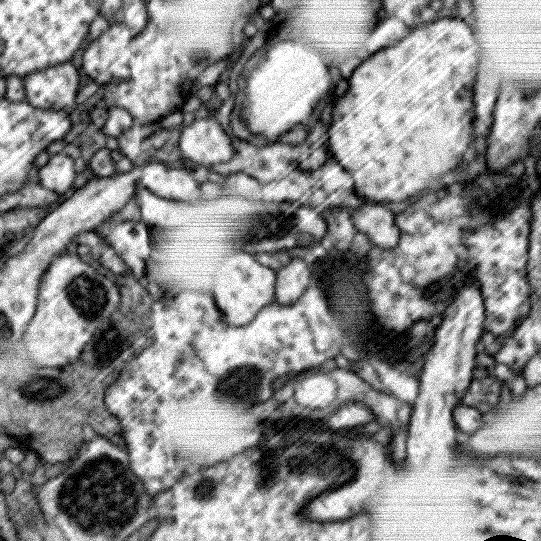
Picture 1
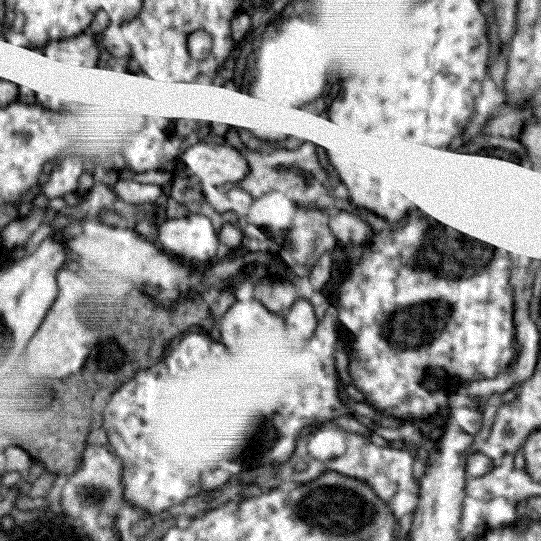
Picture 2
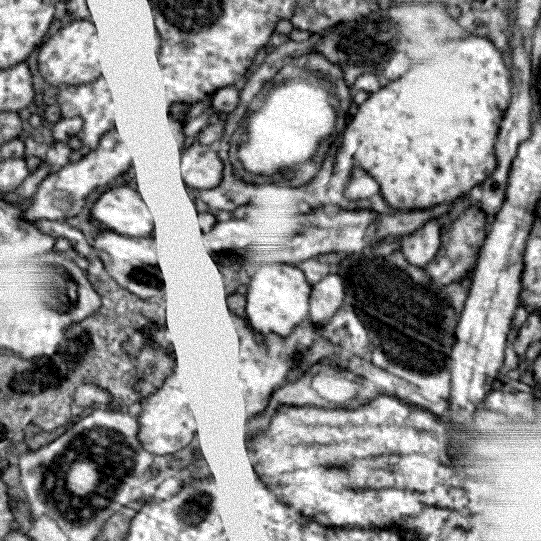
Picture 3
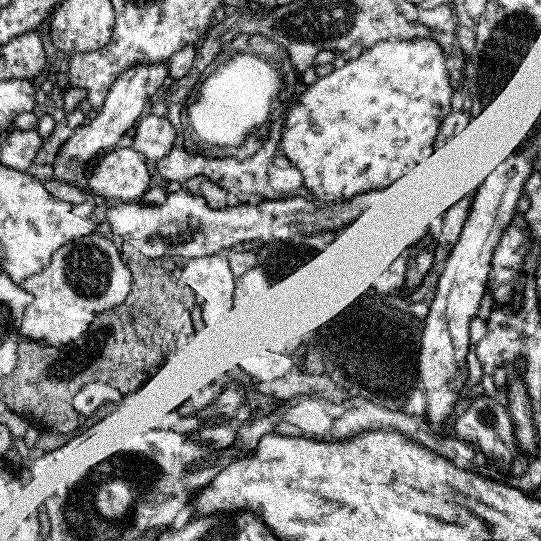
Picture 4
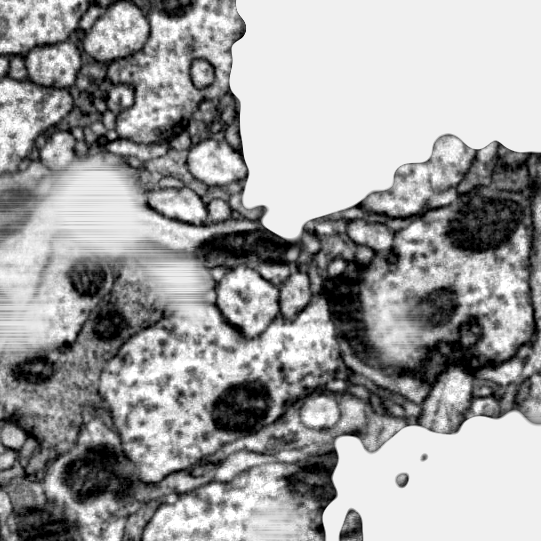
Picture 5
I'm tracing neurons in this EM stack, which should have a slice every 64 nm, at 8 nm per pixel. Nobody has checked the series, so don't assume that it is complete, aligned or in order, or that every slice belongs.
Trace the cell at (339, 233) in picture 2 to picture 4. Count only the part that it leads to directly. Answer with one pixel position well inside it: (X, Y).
(390, 278)

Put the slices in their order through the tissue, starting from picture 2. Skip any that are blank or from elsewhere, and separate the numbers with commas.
2, 5, 1, 3, 4

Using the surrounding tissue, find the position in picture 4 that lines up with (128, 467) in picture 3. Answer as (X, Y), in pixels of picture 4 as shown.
(156, 490)

